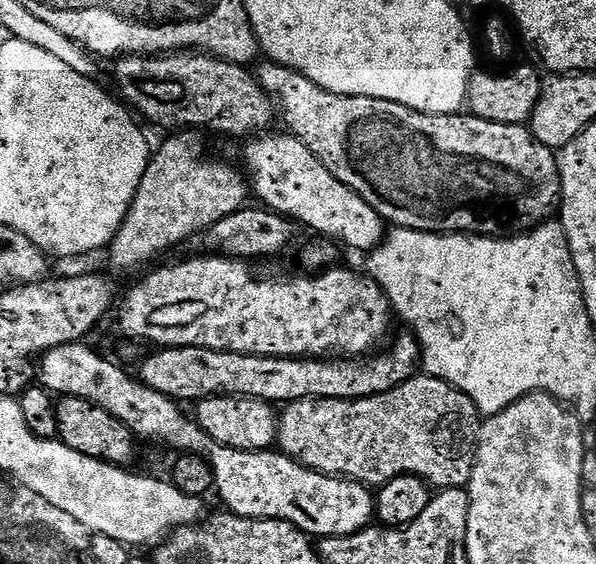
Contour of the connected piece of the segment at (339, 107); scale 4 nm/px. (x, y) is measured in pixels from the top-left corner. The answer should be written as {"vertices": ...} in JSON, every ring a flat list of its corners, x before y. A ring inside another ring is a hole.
{"vertices":[[262,62,255,71,257,81,261,88,269,94,273,100,276,110,285,118,288,134,293,135,315,157,327,168,332,175,339,177,343,185,347,185,371,209,375,209,386,224,394,228,406,227,412,231,432,231,435,235,487,235,490,237,512,237,522,233,528,233,534,227,541,226,542,223,548,223,554,218,561,202,561,178,559,177,559,165,554,148,543,145,539,142,528,126,520,123,496,123,480,119,478,115,472,113,458,113,455,115,428,115,422,111,411,109,407,105,399,105,395,101,383,101,375,97,363,97,362,95,336,95,330,91,324,91,315,81,303,77,303,73,287,69,278,63]]}

